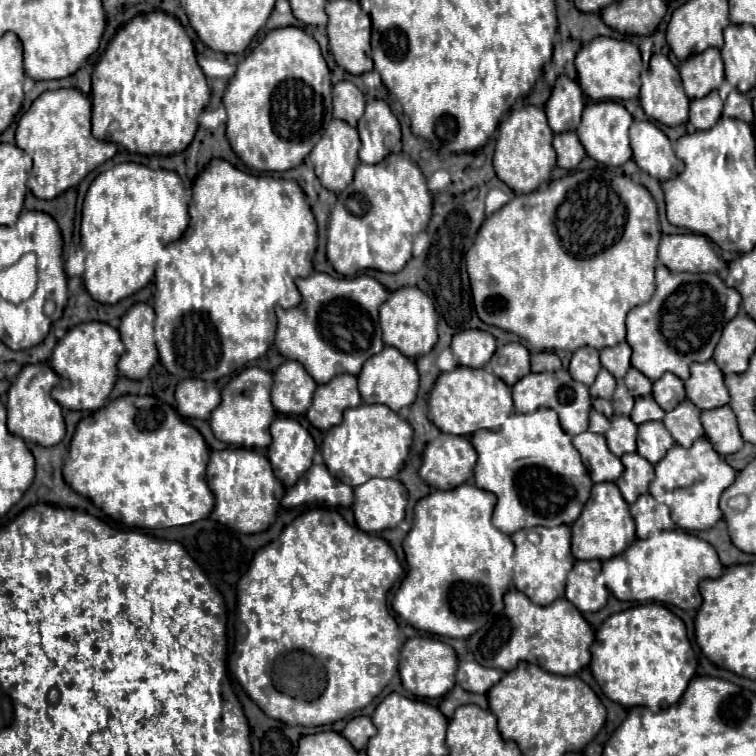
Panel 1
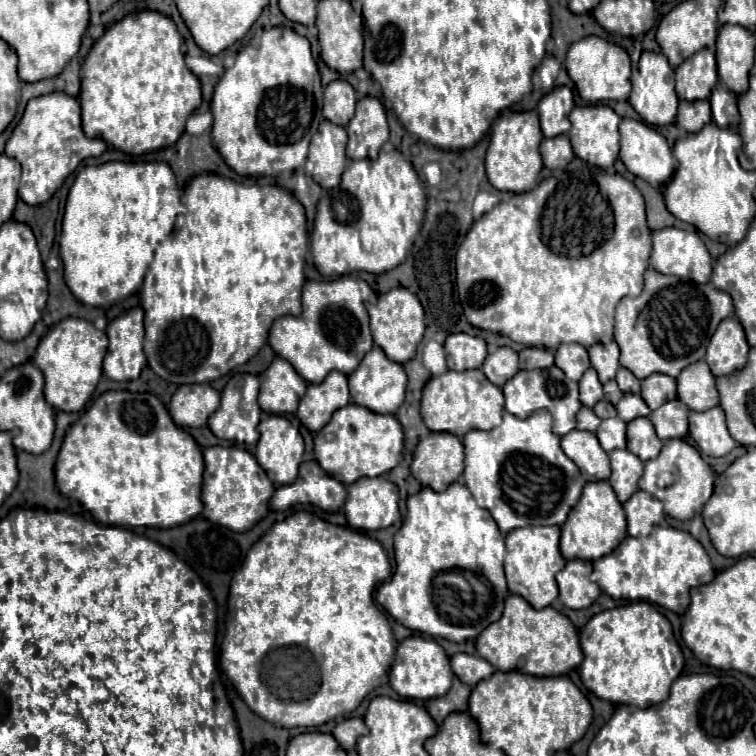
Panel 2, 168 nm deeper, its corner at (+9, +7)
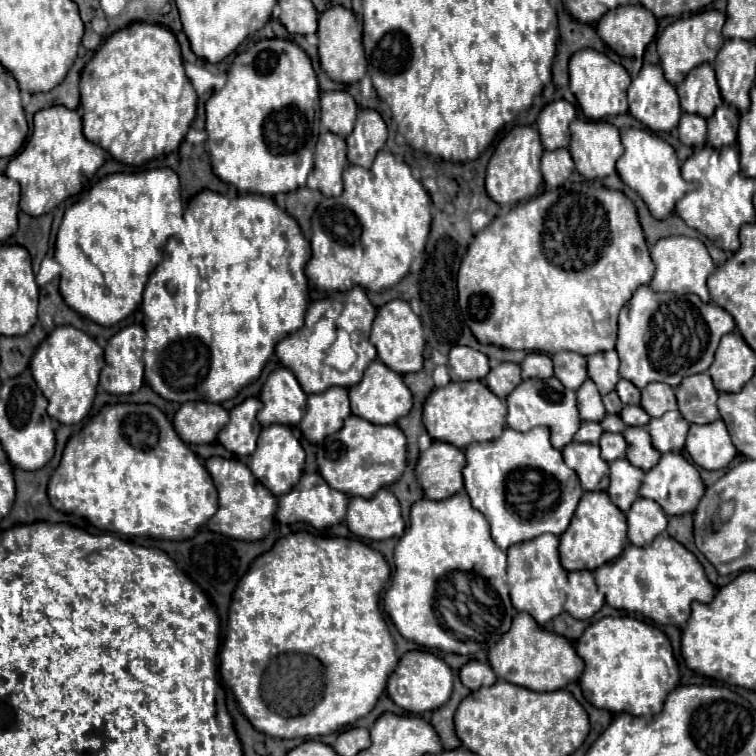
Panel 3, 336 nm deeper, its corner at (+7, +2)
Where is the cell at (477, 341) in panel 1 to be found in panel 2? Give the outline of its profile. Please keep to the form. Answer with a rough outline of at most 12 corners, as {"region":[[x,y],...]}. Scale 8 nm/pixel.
{"region":[[479,336],[445,340],[449,370],[481,368],[487,344]]}

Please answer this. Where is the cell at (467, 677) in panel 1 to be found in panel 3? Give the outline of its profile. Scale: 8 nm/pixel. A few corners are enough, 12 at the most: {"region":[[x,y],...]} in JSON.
{"region":[[481,661],[465,663],[459,679],[471,691],[497,681]]}

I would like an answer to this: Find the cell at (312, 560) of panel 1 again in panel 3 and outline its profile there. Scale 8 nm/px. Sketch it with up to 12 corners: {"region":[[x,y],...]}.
{"region":[[277,539],[233,591],[219,673],[255,729],[327,735],[399,661],[391,569]]}

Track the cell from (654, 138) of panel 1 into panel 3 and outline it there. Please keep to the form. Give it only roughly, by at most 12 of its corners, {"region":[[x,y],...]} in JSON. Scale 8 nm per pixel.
{"region":[[651,131],[621,133],[617,173],[655,219],[689,191],[673,147]]}

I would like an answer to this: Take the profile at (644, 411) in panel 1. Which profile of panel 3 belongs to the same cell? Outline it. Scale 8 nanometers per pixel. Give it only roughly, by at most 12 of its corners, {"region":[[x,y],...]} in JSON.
{"region":[[625,405],[619,417],[625,425],[645,425],[651,417],[641,405]]}

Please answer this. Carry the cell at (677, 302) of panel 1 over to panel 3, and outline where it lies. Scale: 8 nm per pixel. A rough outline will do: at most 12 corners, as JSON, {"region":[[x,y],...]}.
{"region":[[641,285],[619,313],[619,375],[677,387],[733,317]]}

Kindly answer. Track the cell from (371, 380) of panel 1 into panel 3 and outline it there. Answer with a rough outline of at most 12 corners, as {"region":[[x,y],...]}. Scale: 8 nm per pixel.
{"region":[[375,359],[349,389],[351,413],[375,425],[411,409],[403,377]]}

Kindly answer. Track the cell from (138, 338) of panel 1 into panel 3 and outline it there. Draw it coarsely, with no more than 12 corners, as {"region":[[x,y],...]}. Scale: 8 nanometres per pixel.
{"region":[[129,325],[105,347],[99,385],[113,395],[143,385],[145,329]]}

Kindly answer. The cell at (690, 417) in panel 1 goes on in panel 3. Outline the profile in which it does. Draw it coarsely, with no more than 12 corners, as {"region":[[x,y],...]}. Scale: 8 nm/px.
{"region":[[679,411],[651,419],[659,453],[683,451],[689,423]]}

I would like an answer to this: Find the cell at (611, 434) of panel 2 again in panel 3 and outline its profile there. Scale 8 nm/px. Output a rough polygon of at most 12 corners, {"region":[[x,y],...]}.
{"region":[[621,433],[601,435],[599,447],[605,461],[625,457],[627,443]]}

